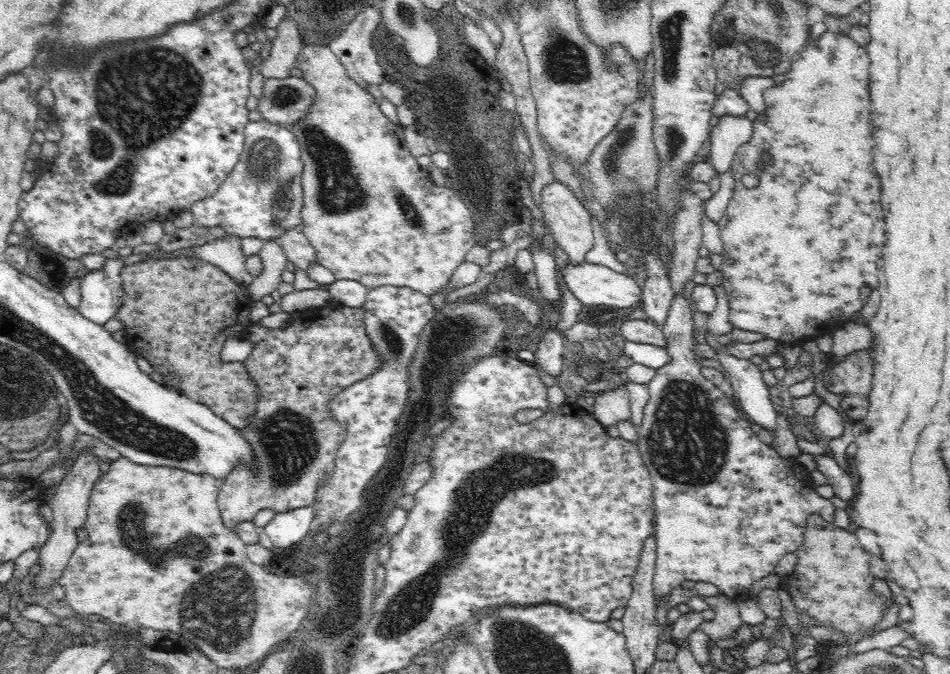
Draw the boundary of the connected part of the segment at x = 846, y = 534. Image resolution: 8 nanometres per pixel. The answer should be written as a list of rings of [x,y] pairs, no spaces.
[[[812,515],[808,522],[803,536],[804,542],[796,552],[798,556],[796,572],[794,572],[792,580],[788,582],[788,584],[792,584],[792,590],[796,590],[794,594],[806,594],[806,596],[792,596],[792,600],[796,602],[795,606],[802,616],[807,614],[818,622],[817,626],[824,626],[840,632],[846,638],[846,641],[841,645],[853,647],[860,641],[875,635],[872,632],[875,628],[880,628],[880,624],[888,612],[886,608],[890,608],[888,606],[890,600],[888,600],[888,596],[870,590],[870,584],[874,580],[874,574],[870,572],[870,556],[872,554],[866,552],[858,544],[858,538],[854,536],[854,529],[842,529],[816,515]]]

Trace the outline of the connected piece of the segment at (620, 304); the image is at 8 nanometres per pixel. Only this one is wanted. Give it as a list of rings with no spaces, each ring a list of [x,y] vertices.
[[[592,263],[566,264],[562,270],[562,280],[566,288],[588,308],[632,308],[641,302],[642,289],[625,273],[619,273],[607,266]]]

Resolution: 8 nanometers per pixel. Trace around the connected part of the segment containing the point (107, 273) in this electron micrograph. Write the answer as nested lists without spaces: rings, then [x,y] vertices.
[[[126,258],[108,259],[102,270],[91,271],[82,280],[82,304],[77,308],[82,316],[96,324],[104,326],[115,318],[125,301],[125,283],[123,274],[128,267]]]

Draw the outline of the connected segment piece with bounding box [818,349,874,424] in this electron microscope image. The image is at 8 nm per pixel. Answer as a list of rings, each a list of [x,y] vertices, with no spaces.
[[[865,349],[849,356],[843,363],[836,362],[836,368],[828,368],[818,376],[830,392],[842,398],[842,408],[848,416],[860,424],[866,418],[869,407],[873,361]]]

